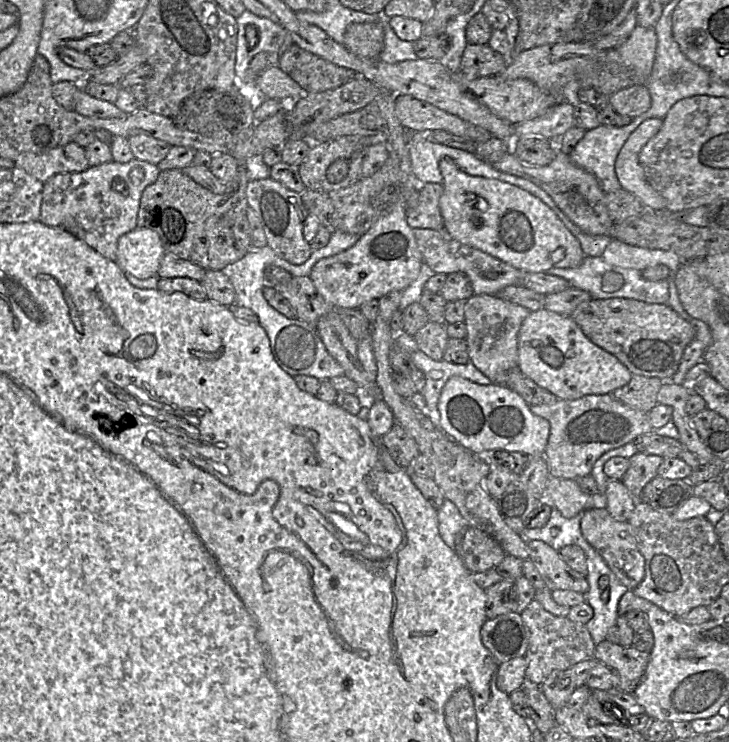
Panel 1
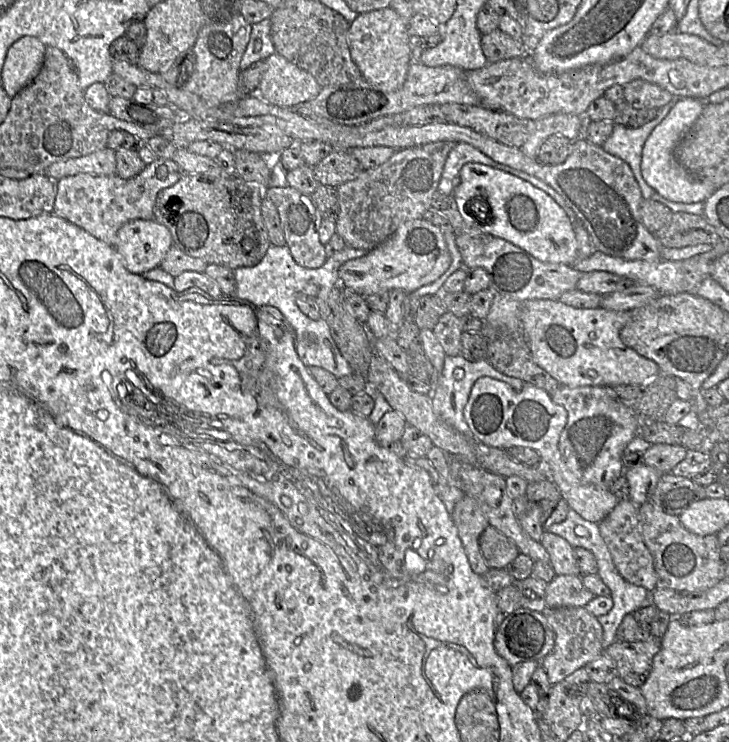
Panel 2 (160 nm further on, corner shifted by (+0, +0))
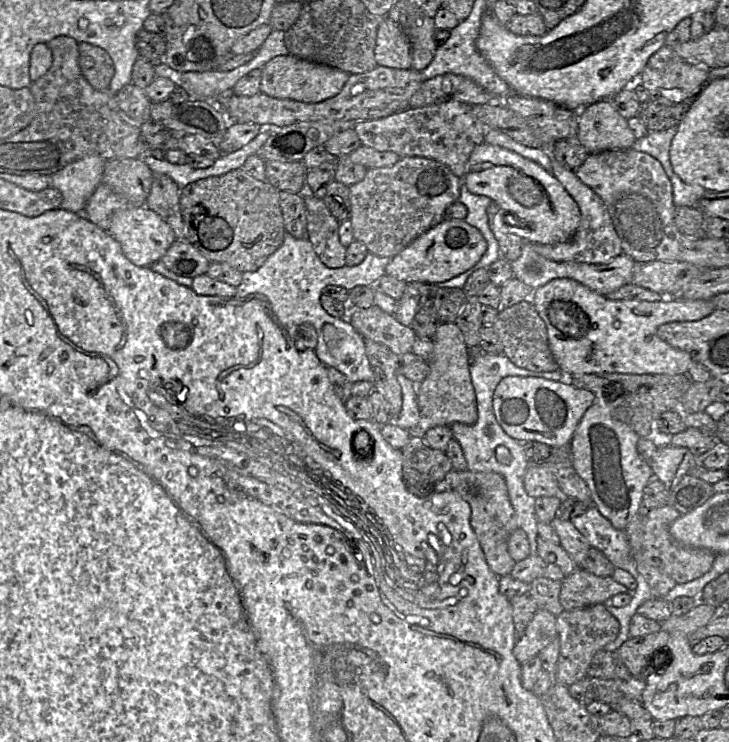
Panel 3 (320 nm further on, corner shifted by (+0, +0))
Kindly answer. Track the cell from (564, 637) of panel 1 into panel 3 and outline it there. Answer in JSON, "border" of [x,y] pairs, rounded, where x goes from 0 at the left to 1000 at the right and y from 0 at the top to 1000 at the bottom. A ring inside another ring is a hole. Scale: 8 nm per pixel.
{"border":[[[827,814],[772,822],[763,830],[764,860],[768,868],[760,920],[781,926],[789,919],[807,912],[805,903],[818,879],[841,864],[849,853],[849,838]]]}

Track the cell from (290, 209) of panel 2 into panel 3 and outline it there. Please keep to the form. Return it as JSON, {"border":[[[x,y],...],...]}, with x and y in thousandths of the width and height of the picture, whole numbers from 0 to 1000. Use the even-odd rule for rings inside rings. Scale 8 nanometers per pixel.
{"border":[[[422,252],[416,255],[421,283],[421,321],[438,349],[451,361],[475,358],[475,337],[465,321],[466,298],[457,291],[442,267],[432,265]]]}

